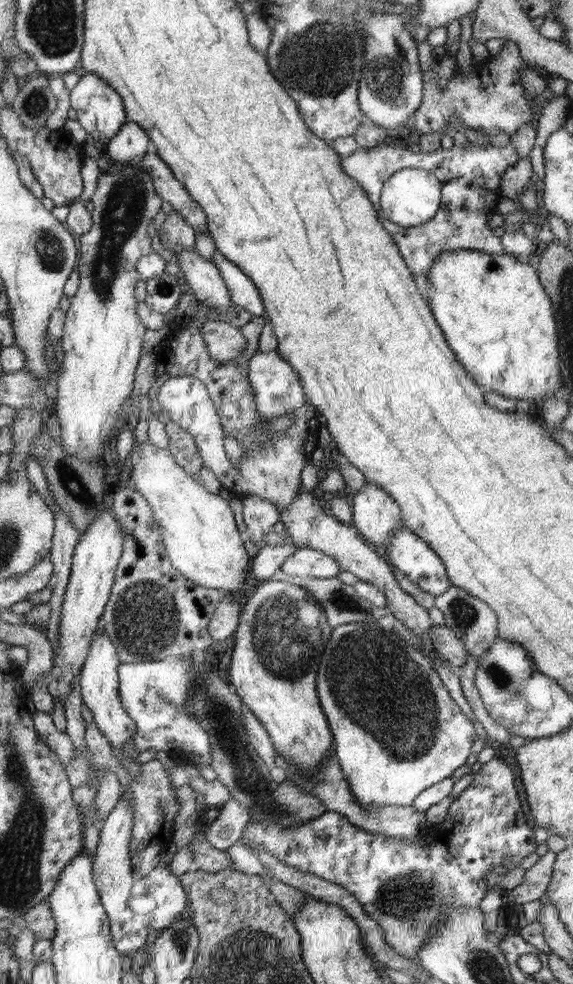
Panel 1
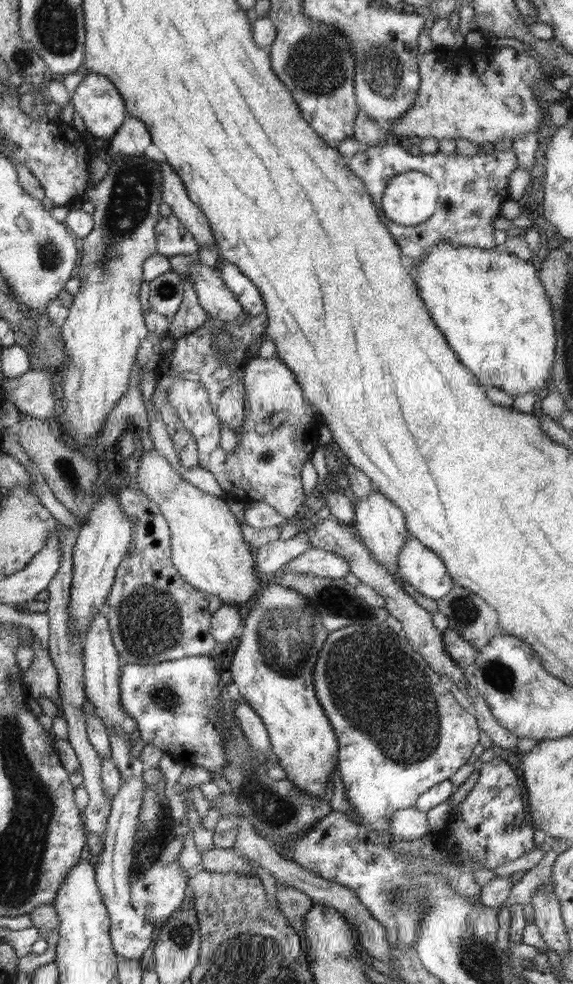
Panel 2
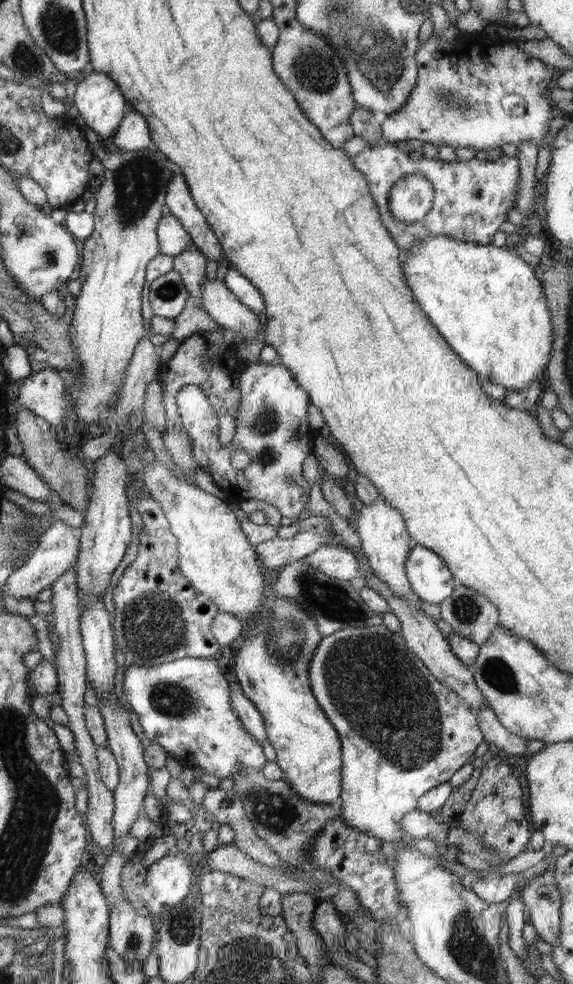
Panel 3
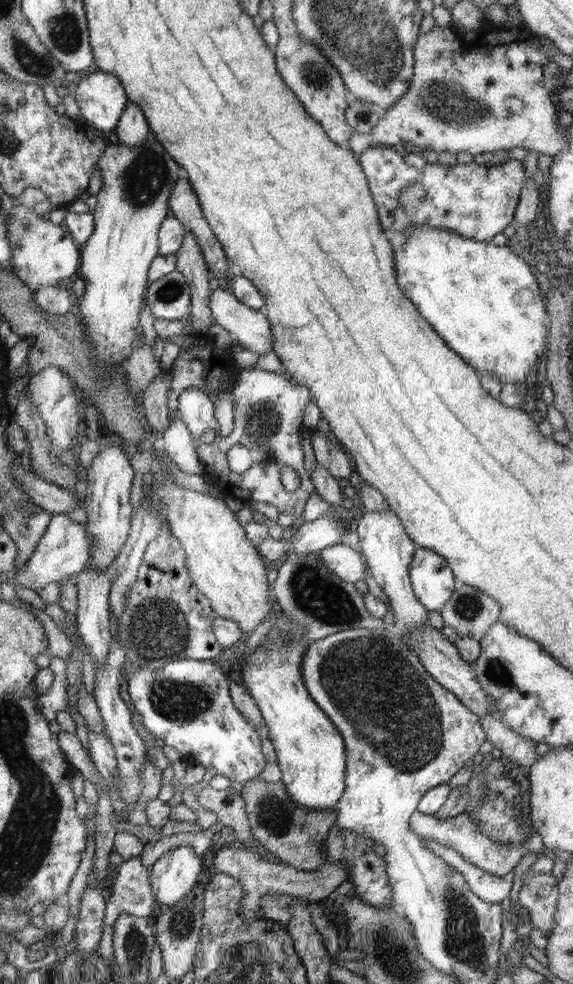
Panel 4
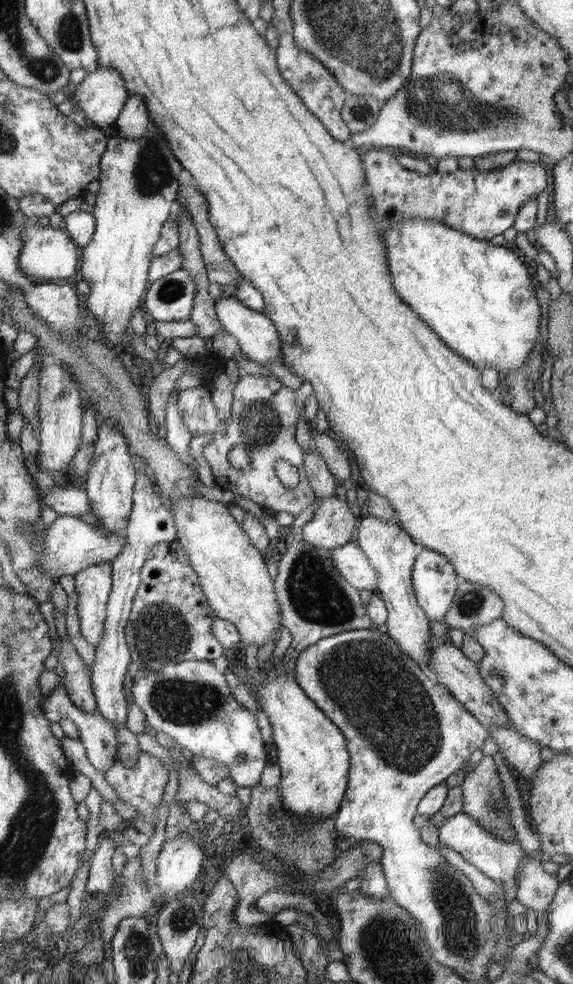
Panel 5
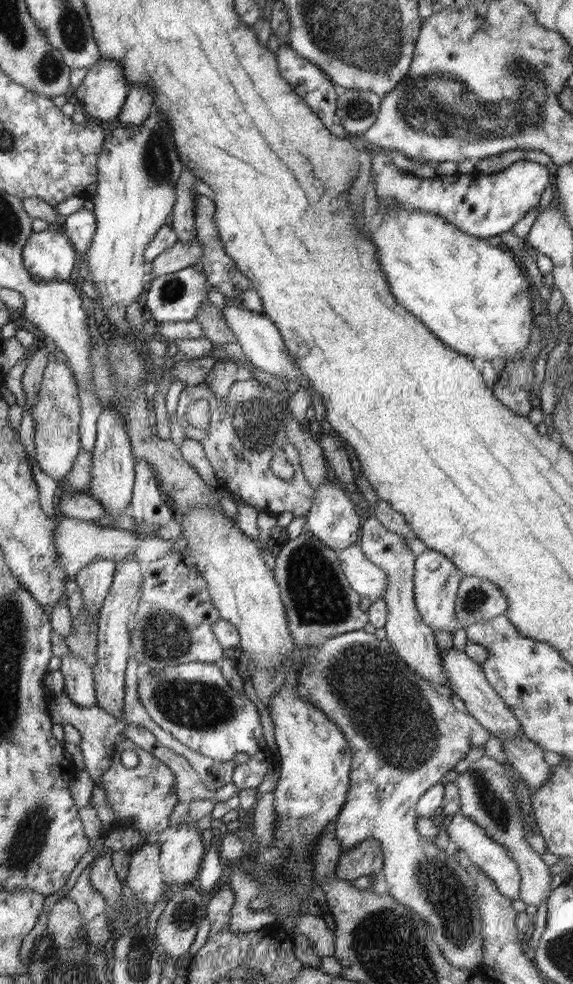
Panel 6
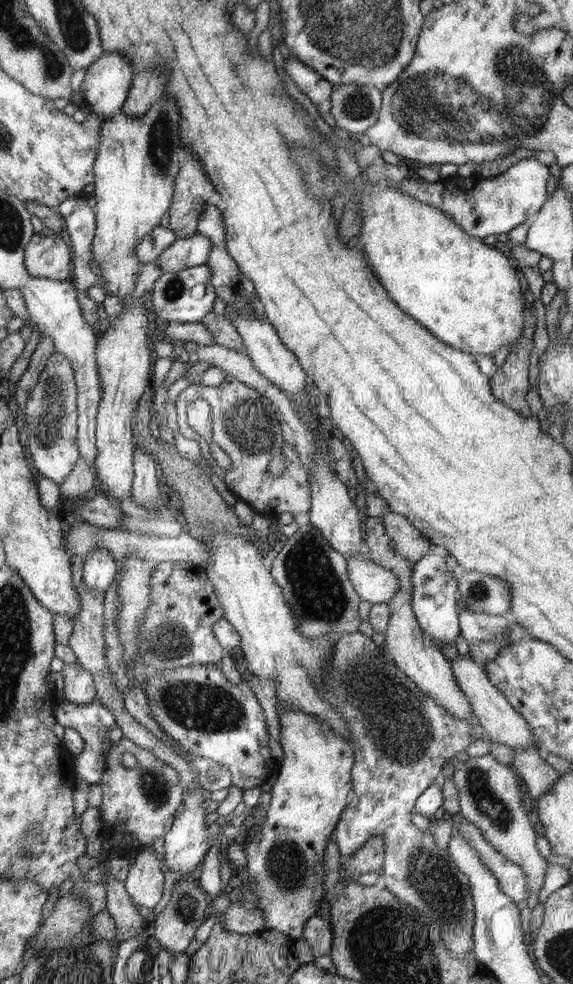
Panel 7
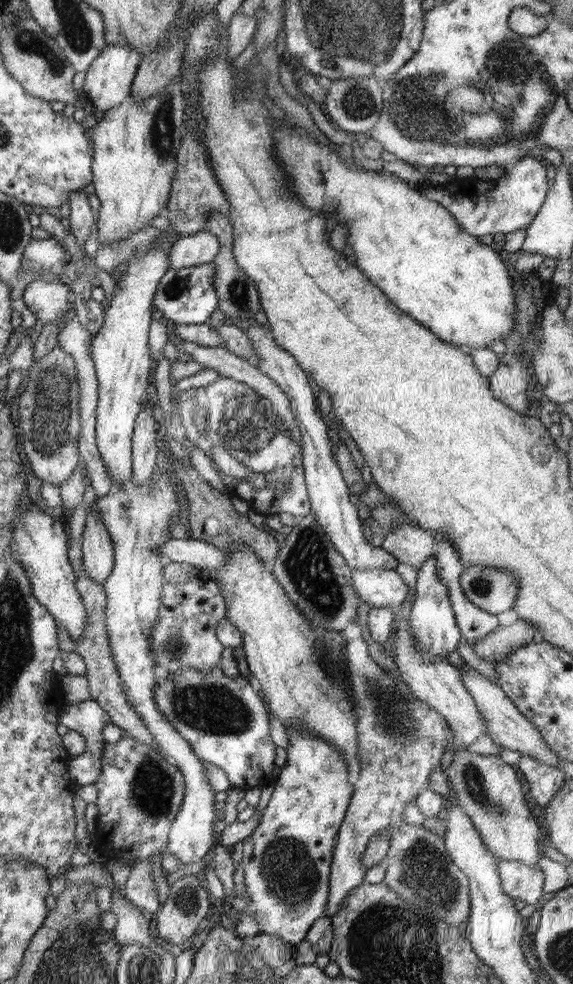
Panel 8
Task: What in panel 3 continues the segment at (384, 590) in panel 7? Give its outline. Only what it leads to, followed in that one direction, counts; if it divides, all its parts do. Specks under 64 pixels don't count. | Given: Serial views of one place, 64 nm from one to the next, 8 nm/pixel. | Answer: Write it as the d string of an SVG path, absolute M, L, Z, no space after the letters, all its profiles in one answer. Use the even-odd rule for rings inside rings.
M340 545L322 546L304 558L310 566L322 571L326 576L349 581L360 575L356 555Z

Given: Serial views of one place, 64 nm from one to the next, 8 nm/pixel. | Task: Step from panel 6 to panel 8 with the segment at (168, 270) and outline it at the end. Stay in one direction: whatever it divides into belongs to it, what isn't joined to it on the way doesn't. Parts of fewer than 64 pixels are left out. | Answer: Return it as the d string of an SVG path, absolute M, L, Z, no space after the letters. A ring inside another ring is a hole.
M201 231L194 235L183 236L169 253L171 270L212 263L219 251L220 244L214 234Z

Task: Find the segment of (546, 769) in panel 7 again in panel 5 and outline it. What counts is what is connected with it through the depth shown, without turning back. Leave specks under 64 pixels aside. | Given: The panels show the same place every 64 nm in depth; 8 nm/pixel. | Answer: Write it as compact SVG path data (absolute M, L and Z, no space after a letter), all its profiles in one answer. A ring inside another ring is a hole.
M488 726L488 730L506 764L514 768L517 775L534 781L543 762L539 744L521 736L514 728Z

